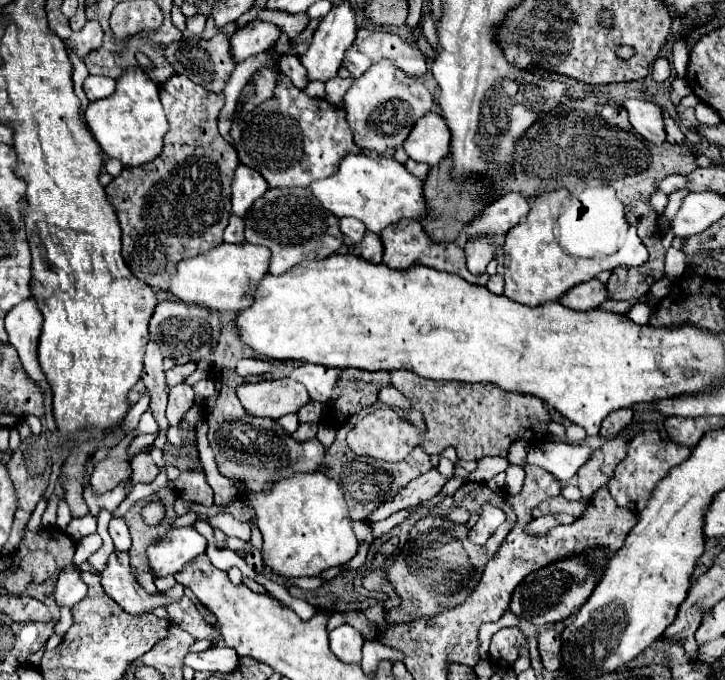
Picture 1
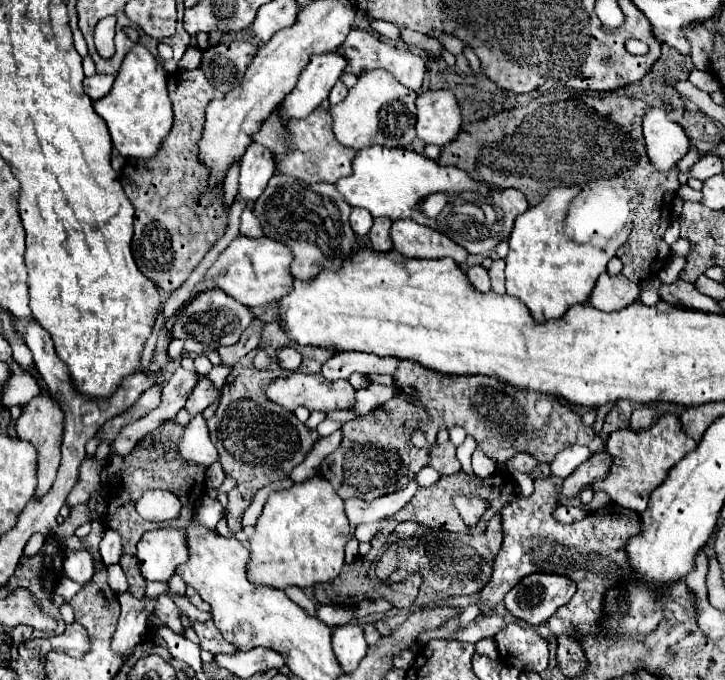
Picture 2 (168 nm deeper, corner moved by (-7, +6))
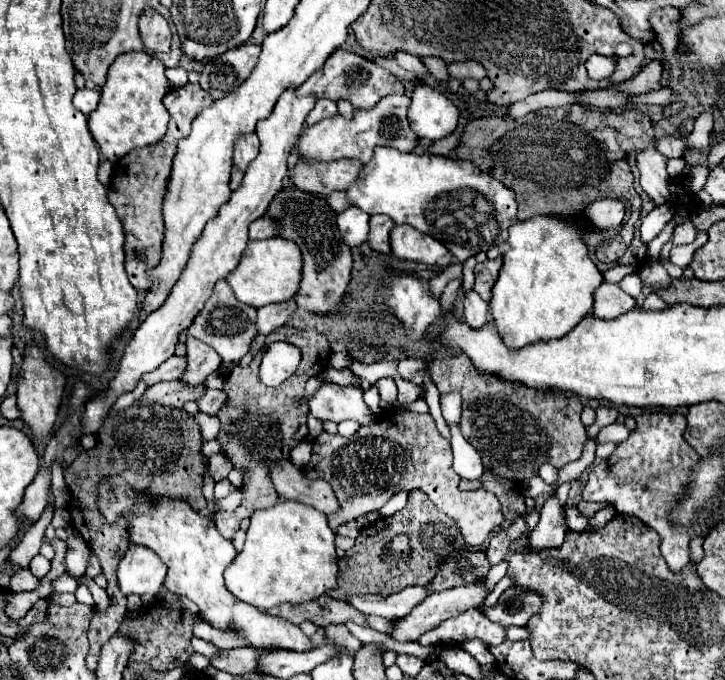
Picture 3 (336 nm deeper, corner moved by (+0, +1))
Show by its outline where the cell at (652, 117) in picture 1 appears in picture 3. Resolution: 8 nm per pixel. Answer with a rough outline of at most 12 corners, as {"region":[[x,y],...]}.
{"region":[[650,144],[638,154],[640,186],[654,202],[666,204],[666,158]]}

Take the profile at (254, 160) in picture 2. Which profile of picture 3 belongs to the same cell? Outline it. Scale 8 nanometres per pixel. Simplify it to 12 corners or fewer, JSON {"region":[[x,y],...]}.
{"region":[[258,136],[236,140],[234,164],[240,170],[258,156]]}

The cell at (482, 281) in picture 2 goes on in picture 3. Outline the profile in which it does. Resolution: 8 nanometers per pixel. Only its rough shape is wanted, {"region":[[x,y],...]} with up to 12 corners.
{"region":[[474,290],[464,300],[464,322],[474,330],[488,322],[488,304]]}

